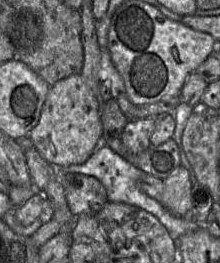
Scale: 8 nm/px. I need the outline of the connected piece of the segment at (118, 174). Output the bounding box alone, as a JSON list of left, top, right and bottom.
[55,146,193,240]

